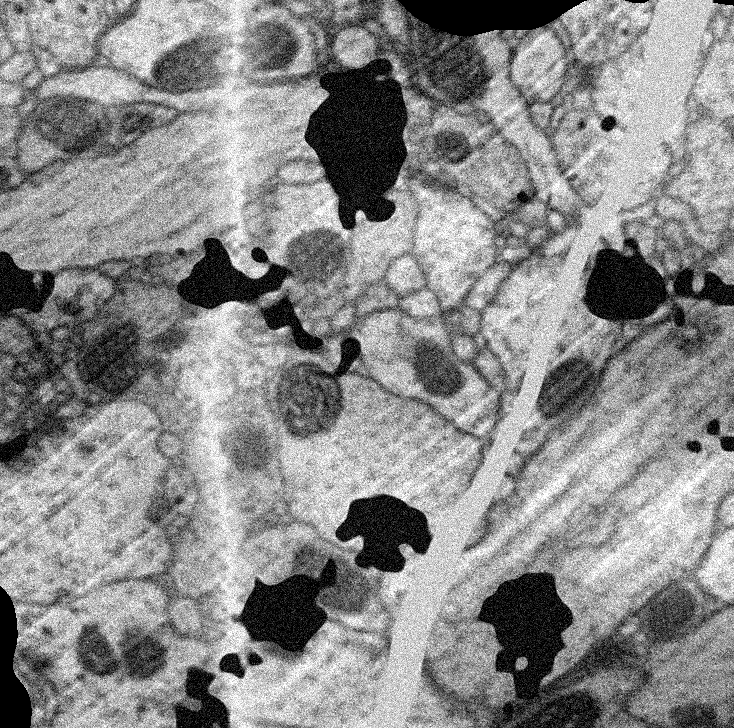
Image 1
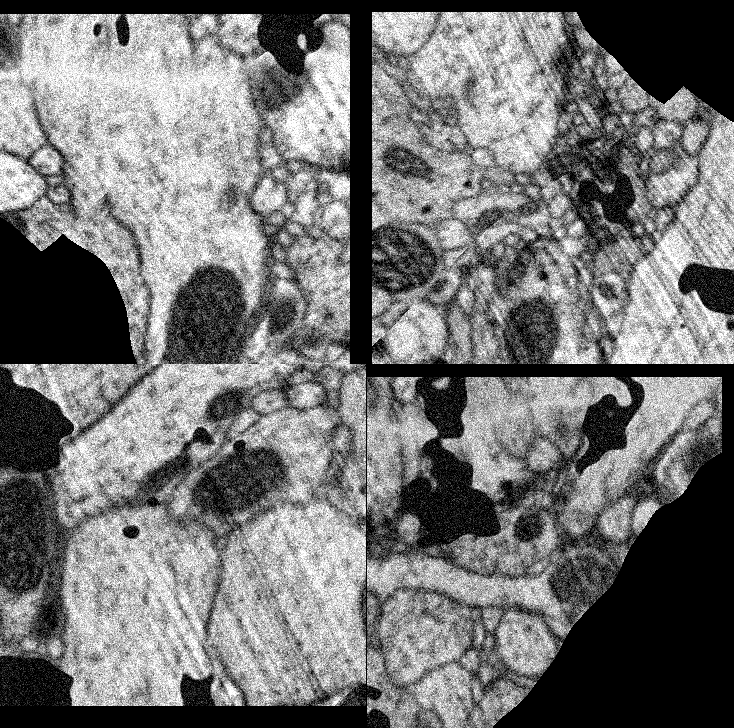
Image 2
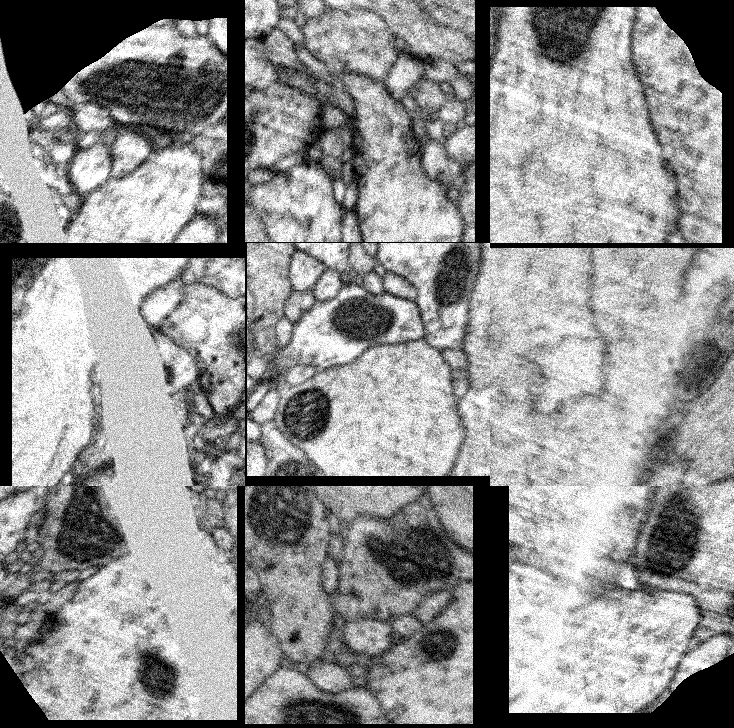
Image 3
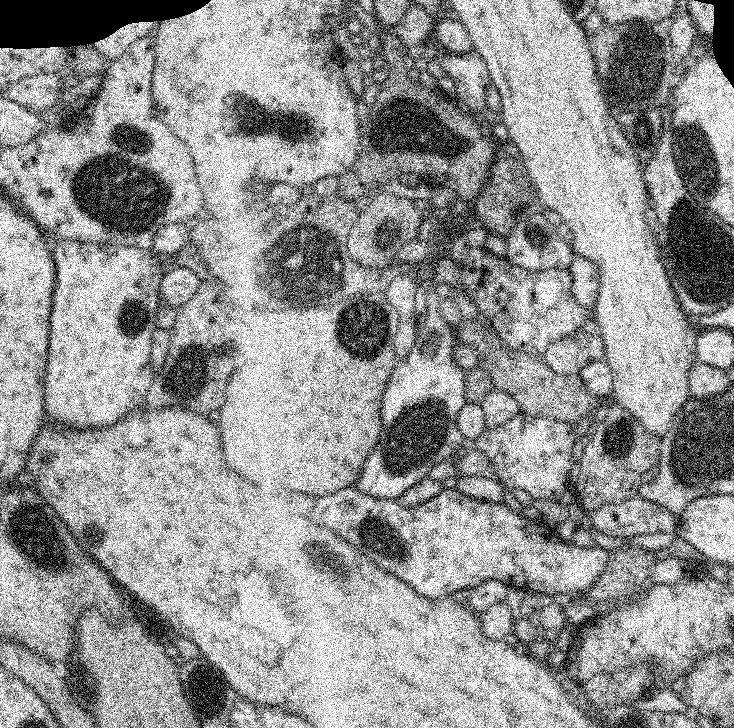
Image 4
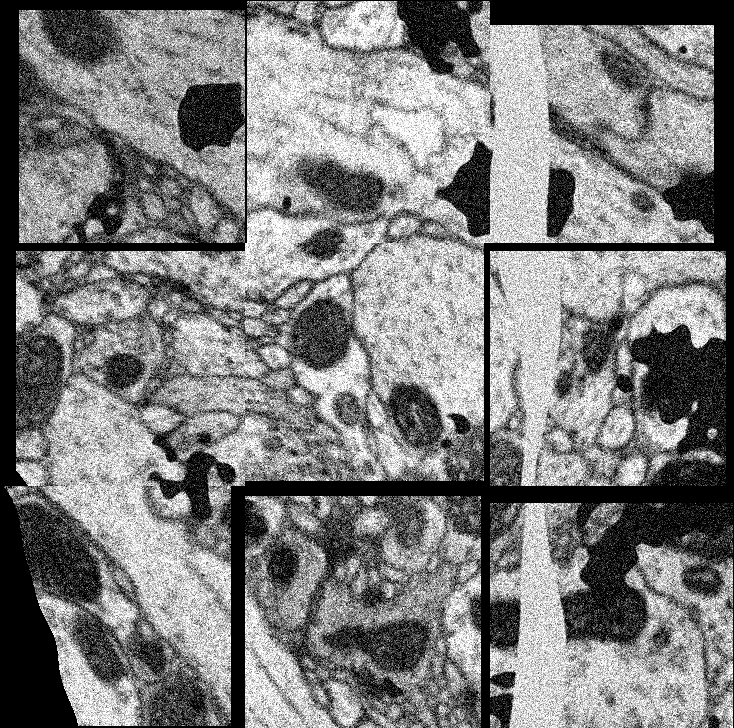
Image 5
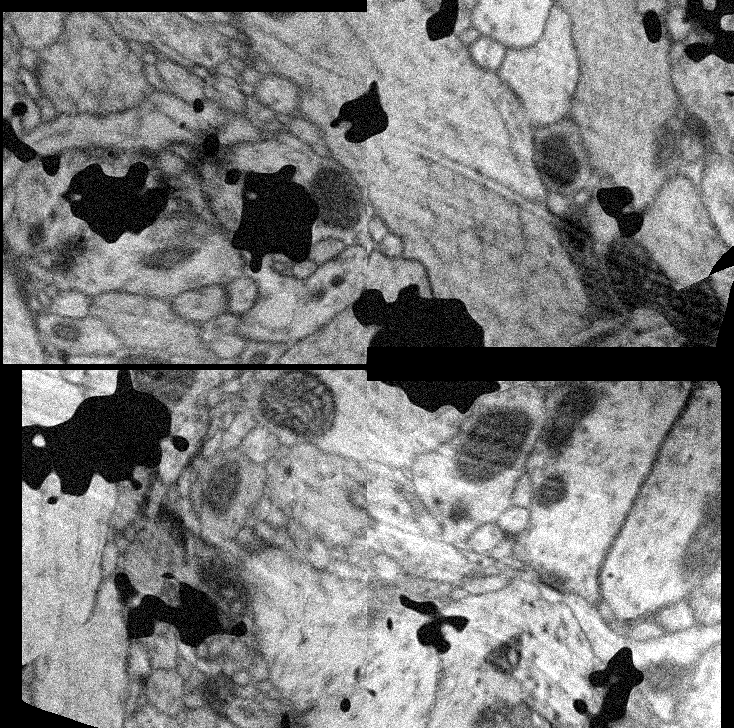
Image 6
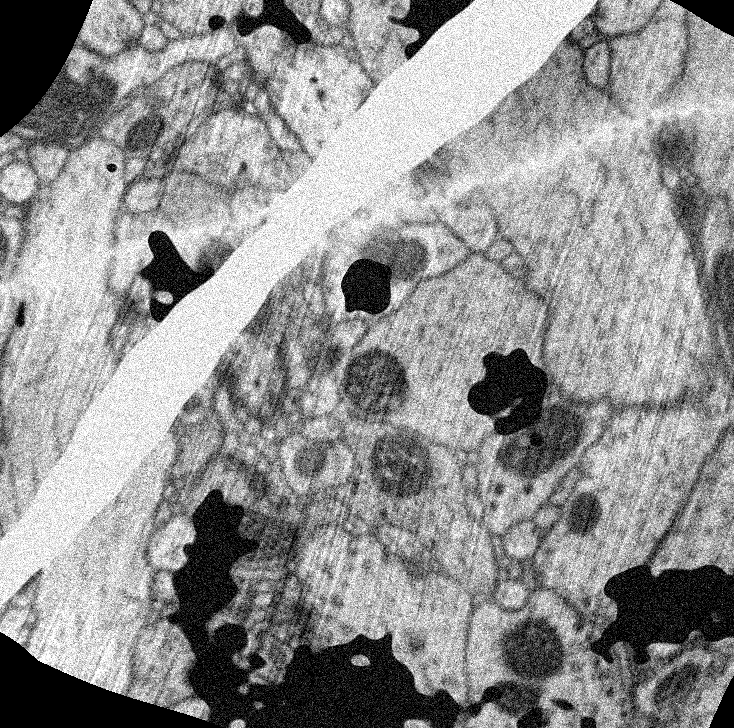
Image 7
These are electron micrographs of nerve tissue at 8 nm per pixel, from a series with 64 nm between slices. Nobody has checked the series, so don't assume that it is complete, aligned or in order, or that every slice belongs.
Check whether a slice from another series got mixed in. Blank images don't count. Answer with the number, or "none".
none

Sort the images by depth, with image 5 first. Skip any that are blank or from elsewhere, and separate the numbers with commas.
5, 4, 3, 7, 1, 2, 6

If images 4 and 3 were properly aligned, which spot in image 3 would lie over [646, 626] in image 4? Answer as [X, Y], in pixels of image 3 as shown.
[378, 2]

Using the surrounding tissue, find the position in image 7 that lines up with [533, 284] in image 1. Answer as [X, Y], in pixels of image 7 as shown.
[290, 94]

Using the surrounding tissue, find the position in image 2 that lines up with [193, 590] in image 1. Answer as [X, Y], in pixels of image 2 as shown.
[356, 382]

